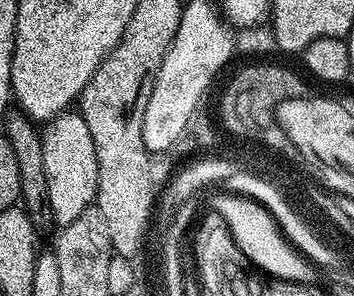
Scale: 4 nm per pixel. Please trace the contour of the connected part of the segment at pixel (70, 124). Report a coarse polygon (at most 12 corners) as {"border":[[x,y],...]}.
{"border":[[75,110],[40,144],[47,210],[73,223],[96,202],[98,157]]}

